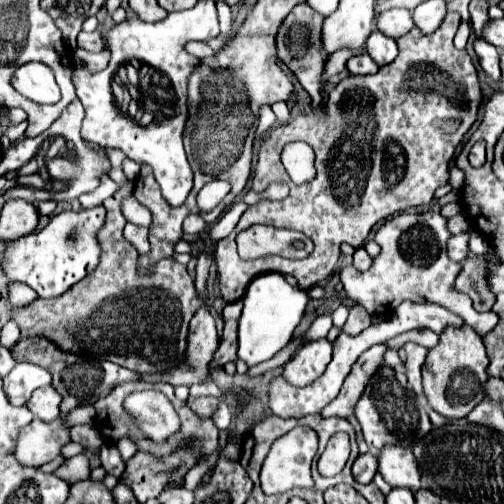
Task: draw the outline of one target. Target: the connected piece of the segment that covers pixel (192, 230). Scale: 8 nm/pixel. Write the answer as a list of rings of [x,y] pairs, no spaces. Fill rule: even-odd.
[[[188,216],[184,220],[184,232],[186,234],[196,234],[196,232],[202,232],[206,228],[204,220],[200,220],[200,216]]]

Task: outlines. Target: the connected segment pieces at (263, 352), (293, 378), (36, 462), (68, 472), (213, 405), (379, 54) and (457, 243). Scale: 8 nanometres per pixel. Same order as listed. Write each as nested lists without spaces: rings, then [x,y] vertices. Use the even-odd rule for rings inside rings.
[[[266,272],[256,276],[242,298],[244,310],[240,316],[240,326],[238,326],[238,358],[244,360],[248,366],[256,366],[264,360],[270,360],[278,350],[282,350],[290,338],[294,328],[300,324],[306,304],[308,304],[308,292],[292,288],[284,274],[280,272]]]
[[[322,338],[316,342],[306,342],[296,354],[284,364],[282,376],[294,386],[308,386],[320,378],[332,358],[332,344]]]
[[[34,418],[18,432],[14,458],[24,466],[40,466],[60,456],[60,448],[68,442],[70,434],[60,418],[54,422],[42,422]]]
[[[78,454],[70,460],[64,460],[62,466],[58,466],[54,472],[54,476],[60,476],[62,480],[66,480],[68,484],[74,484],[78,480],[86,480],[90,476],[90,466],[88,466],[88,458],[84,454]]]
[[[188,398],[188,406],[200,416],[200,418],[208,418],[214,414],[214,410],[218,408],[218,400],[216,398]]]
[[[372,32],[372,34],[370,34],[370,50],[368,50],[368,54],[372,56],[372,60],[374,60],[378,66],[390,64],[390,62],[398,56],[396,40],[384,36],[382,32]]]
[[[462,232],[462,234],[458,234],[458,236],[452,236],[450,240],[448,240],[448,258],[450,260],[454,260],[454,262],[462,262],[462,260],[466,260],[466,256],[468,256],[468,238],[470,238],[470,234],[468,232]]]

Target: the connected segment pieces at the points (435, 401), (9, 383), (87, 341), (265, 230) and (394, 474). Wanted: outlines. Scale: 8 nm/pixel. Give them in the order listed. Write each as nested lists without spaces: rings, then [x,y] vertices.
[[[446,328],[436,348],[432,348],[422,366],[422,384],[428,406],[442,416],[465,418],[484,398],[484,378],[488,356],[482,338],[470,328]]]
[[[20,362],[8,376],[4,376],[4,394],[12,406],[26,406],[32,392],[40,386],[50,384],[50,380],[52,376],[44,368]]]
[[[121,167],[111,168],[108,172],[109,177],[117,182],[120,189],[104,202],[104,208],[108,210],[104,226],[98,230],[98,242],[100,242],[100,264],[92,272],[92,276],[86,276],[80,280],[80,284],[74,284],[68,292],[56,298],[38,298],[36,302],[22,306],[22,308],[12,308],[10,310],[10,320],[14,320],[20,330],[22,338],[30,336],[44,336],[52,344],[56,344],[64,352],[76,352],[80,356],[90,356],[96,360],[108,360],[116,362],[124,368],[130,368],[134,372],[152,372],[152,370],[166,370],[180,362],[184,358],[184,348],[186,348],[186,334],[188,334],[188,322],[192,318],[192,312],[198,308],[198,296],[194,288],[194,278],[188,274],[186,266],[178,264],[172,258],[164,258],[156,262],[150,272],[140,274],[136,264],[138,264],[138,252],[124,240],[122,230],[126,220],[122,218],[120,204],[126,196],[132,194],[133,188],[127,185],[126,178]]]
[[[250,226],[236,238],[238,254],[244,260],[256,260],[268,254],[278,254],[282,258],[306,258],[314,248],[310,238],[304,238],[306,246],[302,250],[292,248],[292,240],[302,240],[302,234],[272,226]]]
[[[388,446],[378,458],[378,472],[384,480],[396,488],[406,486],[410,490],[420,488],[420,468],[410,448],[402,446]]]

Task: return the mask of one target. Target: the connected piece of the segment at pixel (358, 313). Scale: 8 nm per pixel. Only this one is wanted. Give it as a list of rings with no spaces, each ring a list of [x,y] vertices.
[[[350,304],[350,314],[348,314],[348,320],[346,320],[344,332],[350,334],[350,336],[356,336],[364,328],[368,328],[368,312],[358,304]]]

